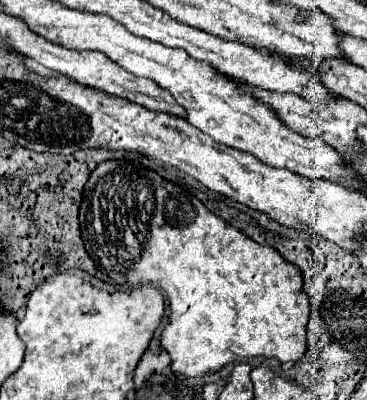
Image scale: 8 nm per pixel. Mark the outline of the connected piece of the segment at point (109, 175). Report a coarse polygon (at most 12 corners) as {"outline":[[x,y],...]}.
{"outline":[[139,161],[97,165],[79,225],[119,287],[167,297],[195,377],[299,361],[299,267]]}

